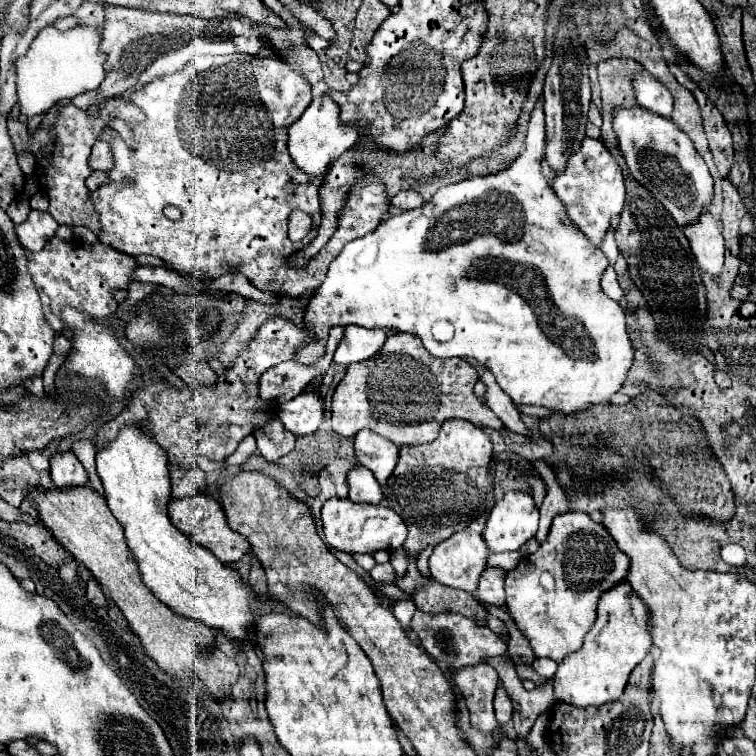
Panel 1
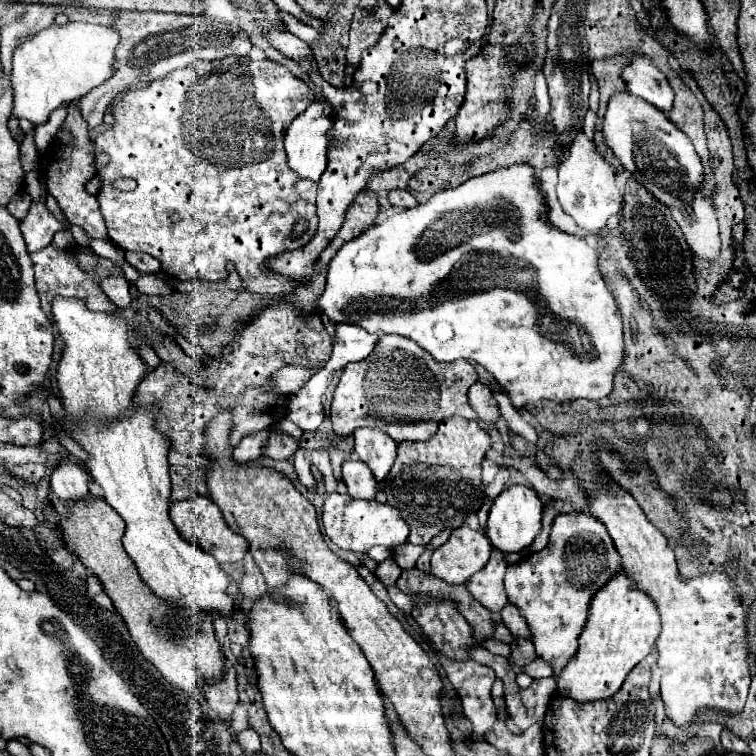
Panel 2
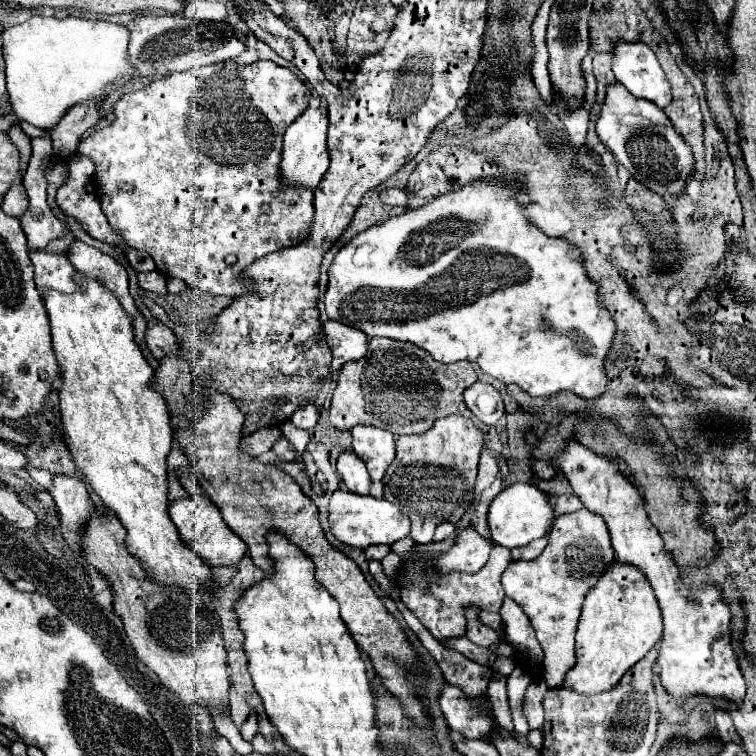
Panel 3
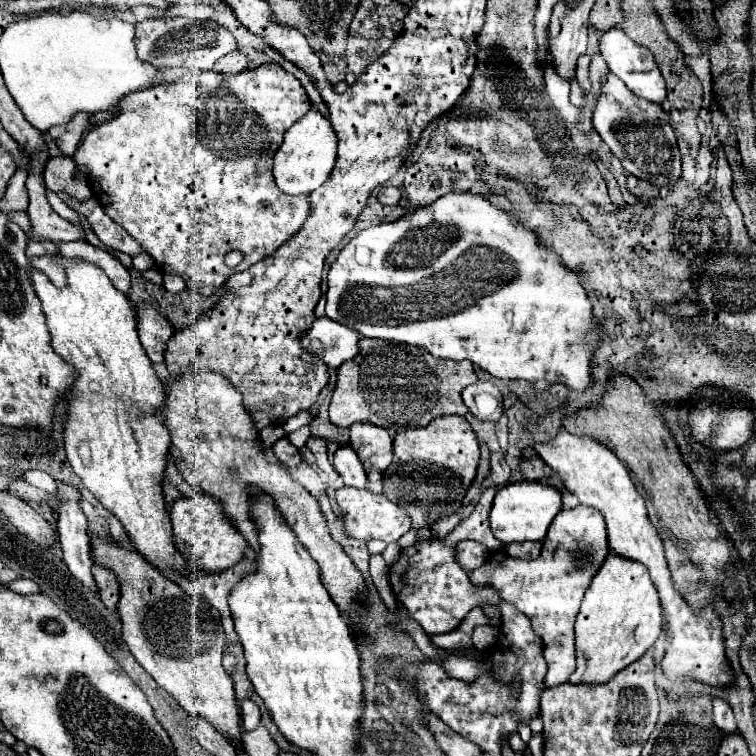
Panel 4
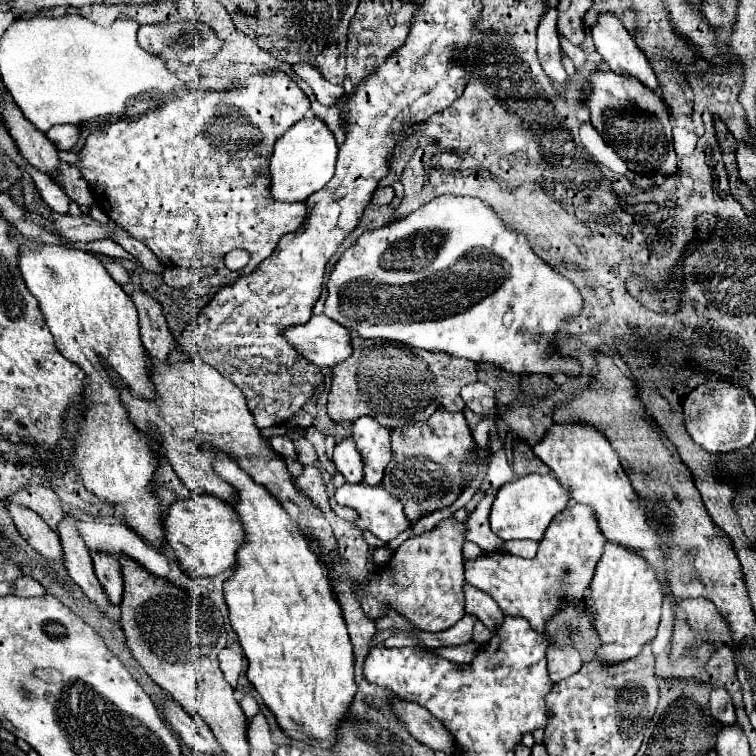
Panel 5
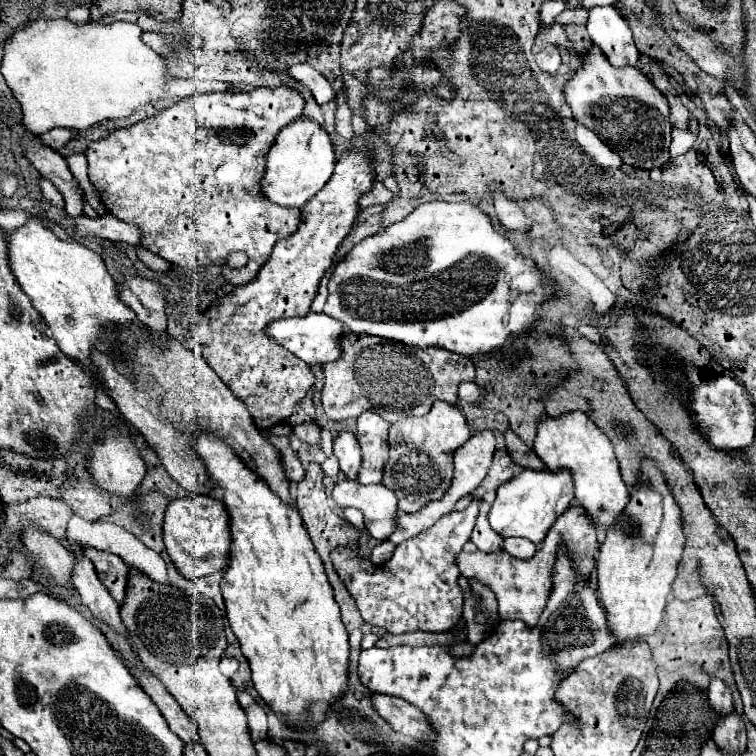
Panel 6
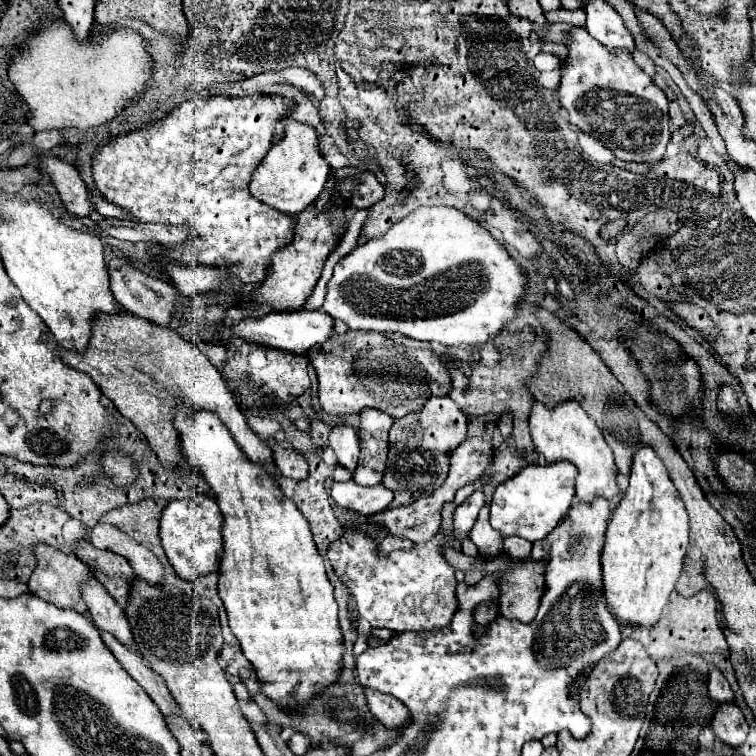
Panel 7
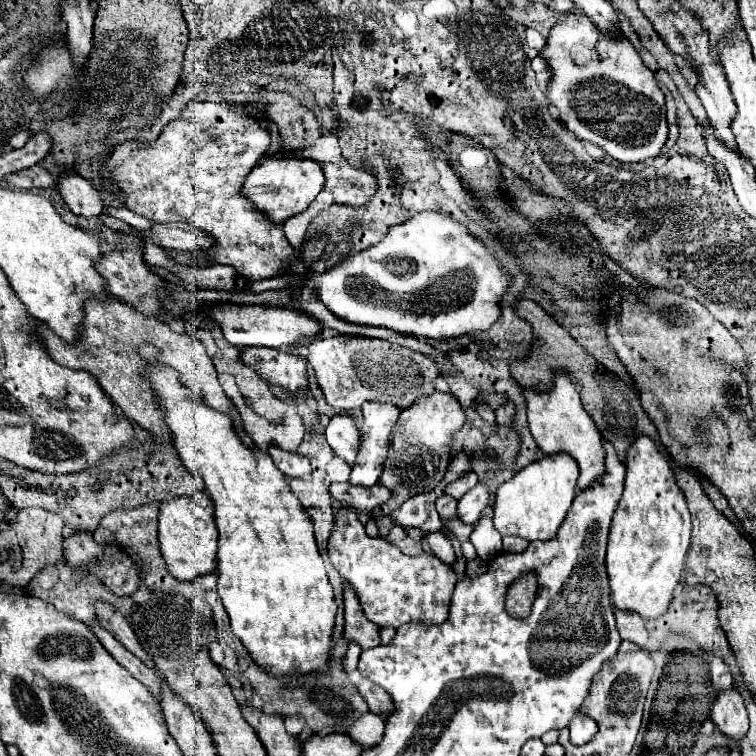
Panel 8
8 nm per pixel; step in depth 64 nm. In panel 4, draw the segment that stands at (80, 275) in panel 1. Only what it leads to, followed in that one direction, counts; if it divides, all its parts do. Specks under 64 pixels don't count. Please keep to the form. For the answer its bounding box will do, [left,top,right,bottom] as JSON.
[32,256,66,286]

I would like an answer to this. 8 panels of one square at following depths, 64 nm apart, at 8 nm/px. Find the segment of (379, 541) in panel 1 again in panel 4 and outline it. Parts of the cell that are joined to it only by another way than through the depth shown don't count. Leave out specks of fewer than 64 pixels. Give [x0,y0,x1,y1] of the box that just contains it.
[336,486,410,542]

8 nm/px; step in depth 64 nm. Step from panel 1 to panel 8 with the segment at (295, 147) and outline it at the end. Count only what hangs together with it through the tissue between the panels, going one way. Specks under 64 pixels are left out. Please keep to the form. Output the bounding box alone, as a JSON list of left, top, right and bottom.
[240,158,324,224]

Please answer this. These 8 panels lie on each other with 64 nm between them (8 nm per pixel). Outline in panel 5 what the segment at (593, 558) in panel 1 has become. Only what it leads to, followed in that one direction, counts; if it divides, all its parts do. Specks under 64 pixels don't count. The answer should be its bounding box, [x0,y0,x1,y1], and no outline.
[464,504,606,682]

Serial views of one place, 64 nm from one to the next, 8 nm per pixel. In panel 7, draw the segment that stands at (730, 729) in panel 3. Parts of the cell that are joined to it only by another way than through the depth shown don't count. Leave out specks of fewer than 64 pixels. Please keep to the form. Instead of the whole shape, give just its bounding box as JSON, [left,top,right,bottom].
[708,668,734,702]

